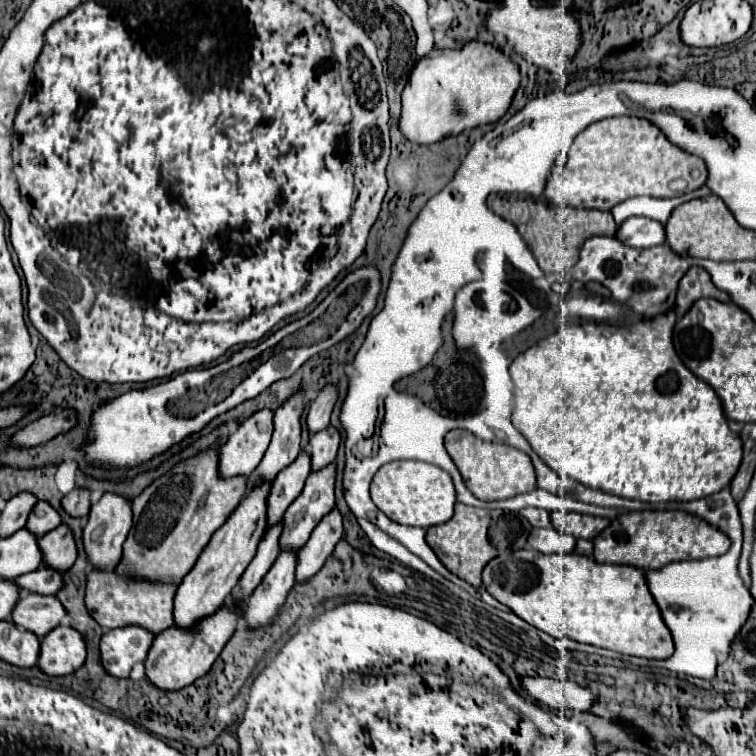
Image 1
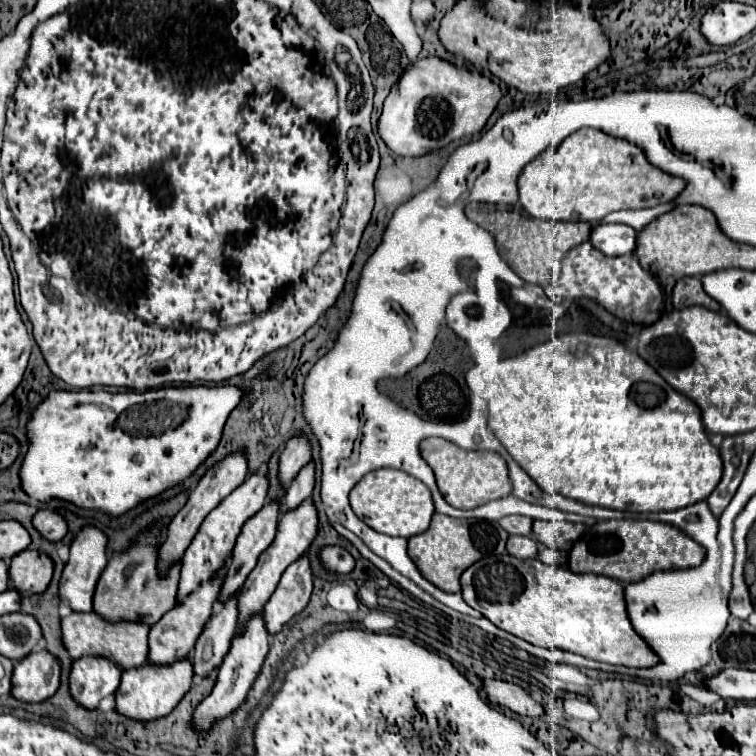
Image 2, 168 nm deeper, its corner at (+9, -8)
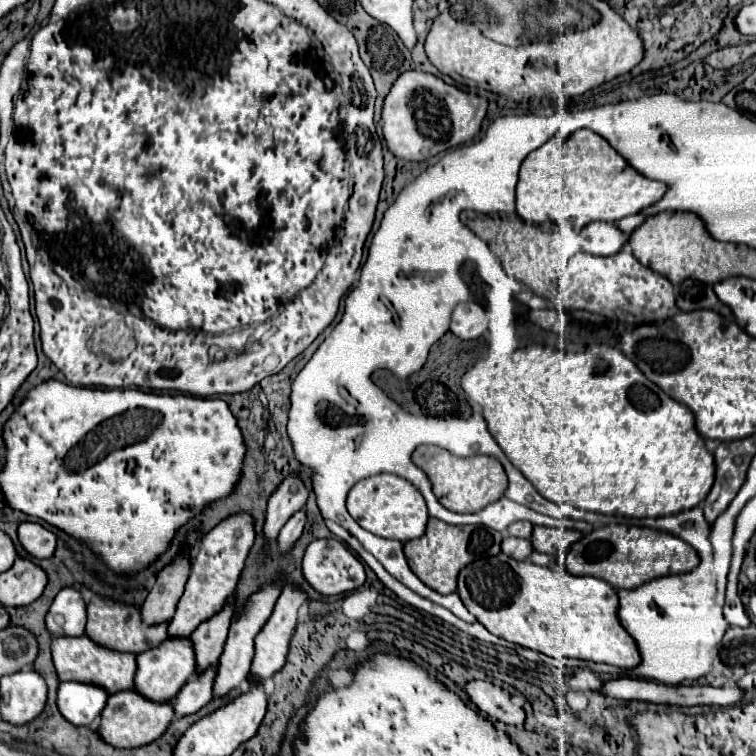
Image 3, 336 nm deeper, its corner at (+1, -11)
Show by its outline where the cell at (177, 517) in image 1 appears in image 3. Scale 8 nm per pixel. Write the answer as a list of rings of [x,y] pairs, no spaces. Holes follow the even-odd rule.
[[[93,594],[89,606],[87,606],[87,628],[85,634],[93,636],[93,640],[97,640],[97,644],[105,644],[107,648],[117,648],[119,652],[145,652],[153,646],[157,646],[161,640],[165,640],[167,636],[167,628],[169,622],[161,622],[161,624],[147,624],[141,618],[141,610],[133,604],[125,604],[125,602],[117,602],[111,598],[105,598],[101,594]]]

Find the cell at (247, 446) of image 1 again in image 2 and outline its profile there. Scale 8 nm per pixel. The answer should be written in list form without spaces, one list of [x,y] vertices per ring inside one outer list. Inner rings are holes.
[[[233,453],[229,457],[225,457],[221,463],[217,463],[213,469],[209,469],[205,473],[205,477],[199,481],[199,485],[193,489],[193,493],[189,495],[185,507],[173,517],[173,521],[167,527],[167,537],[163,541],[163,545],[159,547],[159,555],[157,555],[157,563],[159,563],[159,575],[167,575],[167,571],[181,561],[185,549],[189,547],[189,543],[193,541],[199,525],[203,523],[203,519],[213,511],[213,507],[217,507],[233,489],[237,489],[247,475],[247,459],[243,453]]]

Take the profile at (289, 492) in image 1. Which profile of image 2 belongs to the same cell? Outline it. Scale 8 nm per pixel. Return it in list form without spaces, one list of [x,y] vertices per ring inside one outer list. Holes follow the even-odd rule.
[[[267,503],[261,509],[261,513],[253,515],[243,525],[243,531],[237,537],[237,543],[233,549],[231,565],[223,577],[223,585],[217,597],[219,605],[229,601],[229,597],[235,595],[243,587],[247,575],[257,565],[259,555],[265,551],[269,543],[273,543],[275,531],[277,531],[277,519],[279,519],[279,505]]]

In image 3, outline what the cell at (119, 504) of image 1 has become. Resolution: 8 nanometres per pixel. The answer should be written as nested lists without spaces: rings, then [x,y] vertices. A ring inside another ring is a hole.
[[[77,586],[63,588],[49,608],[47,628],[53,630],[55,636],[57,634],[81,636],[85,632],[85,624],[87,624],[87,604],[83,592]]]

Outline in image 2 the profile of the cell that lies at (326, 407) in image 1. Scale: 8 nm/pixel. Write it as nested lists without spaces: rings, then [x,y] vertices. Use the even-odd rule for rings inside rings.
[[[303,437],[289,439],[283,453],[279,455],[279,473],[277,479],[283,487],[289,487],[289,483],[297,477],[297,473],[311,461],[311,447],[309,441]]]

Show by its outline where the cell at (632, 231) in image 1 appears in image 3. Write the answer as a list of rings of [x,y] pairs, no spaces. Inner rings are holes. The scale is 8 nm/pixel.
[[[597,222],[587,224],[579,232],[579,244],[583,250],[599,254],[599,256],[613,256],[629,242],[629,234],[615,228],[611,222]]]

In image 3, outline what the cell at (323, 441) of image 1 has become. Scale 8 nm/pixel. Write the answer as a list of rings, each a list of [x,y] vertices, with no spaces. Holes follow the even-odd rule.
[[[301,508],[297,514],[293,514],[293,518],[287,520],[287,524],[279,532],[277,542],[279,542],[281,552],[285,552],[285,550],[289,550],[293,546],[293,542],[301,536],[305,524],[307,524],[307,514],[305,514],[305,508]]]

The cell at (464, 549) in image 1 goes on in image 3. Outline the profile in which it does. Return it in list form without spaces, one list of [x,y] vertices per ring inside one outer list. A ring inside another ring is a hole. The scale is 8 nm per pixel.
[[[431,518],[427,524],[427,532],[421,538],[409,540],[405,544],[405,556],[409,560],[411,570],[433,590],[439,594],[451,594],[457,588],[457,576],[459,572],[473,562],[473,554],[469,552],[469,538],[471,528],[469,526],[453,526],[443,520]]]

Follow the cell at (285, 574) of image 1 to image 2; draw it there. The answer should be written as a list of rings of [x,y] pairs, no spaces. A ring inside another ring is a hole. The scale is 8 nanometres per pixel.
[[[259,613],[253,619],[249,619],[249,625],[245,627],[245,633],[243,635],[233,637],[231,649],[229,649],[225,661],[219,667],[217,683],[215,683],[211,695],[207,695],[197,705],[197,709],[193,713],[193,723],[195,723],[195,729],[197,731],[201,731],[201,733],[211,731],[217,721],[221,721],[225,717],[231,717],[247,701],[247,693],[253,687],[255,677],[261,673],[261,665],[263,665],[263,661],[267,657],[267,651],[269,651],[269,633],[265,629],[263,615]]]

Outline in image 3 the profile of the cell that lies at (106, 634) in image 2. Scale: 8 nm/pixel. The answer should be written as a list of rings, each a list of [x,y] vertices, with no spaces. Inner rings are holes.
[[[87,634],[83,636],[55,636],[53,638],[53,662],[57,668],[57,674],[63,680],[77,680],[77,682],[93,682],[101,684],[109,692],[119,692],[125,688],[133,688],[135,672],[137,672],[137,654],[131,652],[117,652],[111,648],[105,648],[91,640]]]

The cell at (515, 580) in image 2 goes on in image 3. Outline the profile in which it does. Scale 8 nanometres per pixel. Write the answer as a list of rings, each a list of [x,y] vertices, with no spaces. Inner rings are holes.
[[[497,554],[467,564],[459,574],[457,592],[467,610],[481,624],[485,624],[489,632],[519,646],[543,652],[551,658],[581,658],[627,670],[637,668],[641,664],[641,652],[637,648],[637,642],[631,638],[629,632],[625,632],[625,628],[617,618],[619,612],[617,590],[613,590],[613,586],[609,586],[605,580],[593,576],[573,576],[567,570],[537,566],[531,560],[517,562],[505,554]]]

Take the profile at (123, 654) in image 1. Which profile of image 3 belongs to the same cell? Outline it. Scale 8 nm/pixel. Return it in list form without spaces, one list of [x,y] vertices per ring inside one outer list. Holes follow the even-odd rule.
[[[61,682],[57,706],[59,712],[75,726],[89,726],[105,708],[109,692],[99,684]]]

